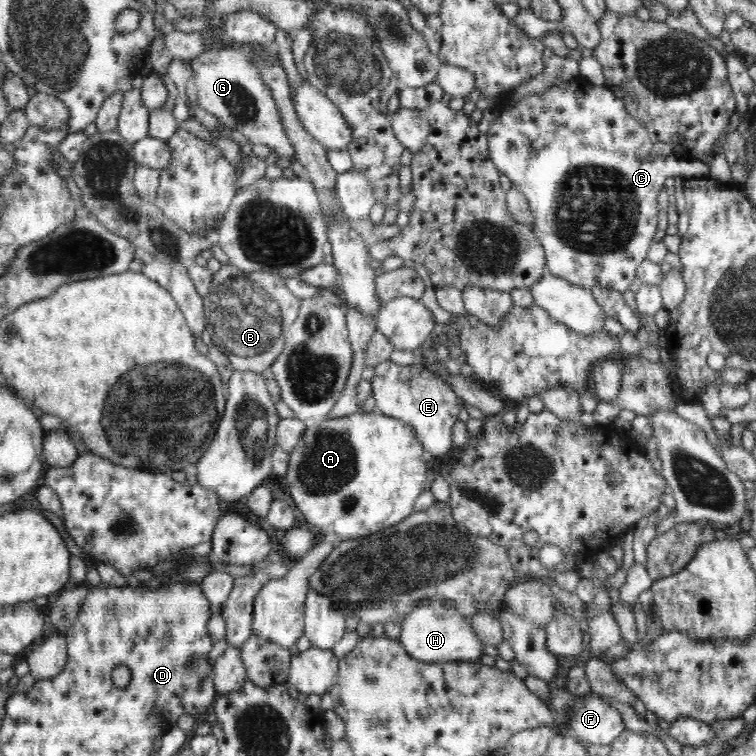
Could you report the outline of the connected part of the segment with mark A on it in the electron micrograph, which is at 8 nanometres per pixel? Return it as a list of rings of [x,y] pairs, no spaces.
[[[359,410],[354,412],[354,414],[350,414],[350,416],[344,416],[344,418],[324,417],[324,420],[320,422],[320,424],[313,424],[312,426],[306,427],[300,439],[298,446],[289,454],[288,468],[284,477],[286,478],[288,490],[290,490],[291,497],[298,510],[304,514],[304,516],[300,516],[300,518],[302,518],[302,522],[306,522],[308,526],[316,526],[322,534],[328,534],[328,538],[334,538],[337,541],[342,538],[343,541],[346,539],[357,539],[382,530],[383,528],[388,528],[404,520],[414,512],[416,499],[424,492],[424,488],[426,488],[428,468],[423,458],[423,445],[418,441],[415,430],[409,424],[403,422],[403,420],[398,420],[385,414],[376,414],[375,411],[363,412]]]

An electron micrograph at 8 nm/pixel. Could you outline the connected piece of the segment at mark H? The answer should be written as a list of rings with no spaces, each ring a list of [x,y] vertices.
[[[422,598],[408,614],[398,622],[401,636],[398,642],[415,659],[431,663],[446,661],[479,660],[484,654],[484,643],[474,633],[472,625],[458,609],[446,608],[440,598]]]

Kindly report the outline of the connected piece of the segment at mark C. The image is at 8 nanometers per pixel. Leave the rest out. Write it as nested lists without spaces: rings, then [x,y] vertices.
[[[582,75],[576,76],[560,86],[552,86],[544,92],[528,94],[526,98],[518,100],[508,111],[506,108],[502,111],[498,110],[494,121],[486,127],[485,136],[488,139],[488,151],[490,151],[492,162],[499,171],[510,178],[512,186],[516,187],[528,199],[530,210],[534,215],[533,231],[546,252],[546,268],[550,270],[552,275],[560,276],[576,286],[583,286],[585,289],[602,287],[621,293],[627,291],[637,277],[636,270],[647,259],[649,246],[658,230],[658,212],[660,212],[661,207],[656,199],[664,189],[666,179],[677,178],[681,180],[683,178],[708,177],[709,174],[708,164],[700,160],[678,159],[674,156],[659,157],[653,148],[654,142],[650,140],[646,129],[642,123],[627,112],[625,102],[605,86],[589,84]]]

